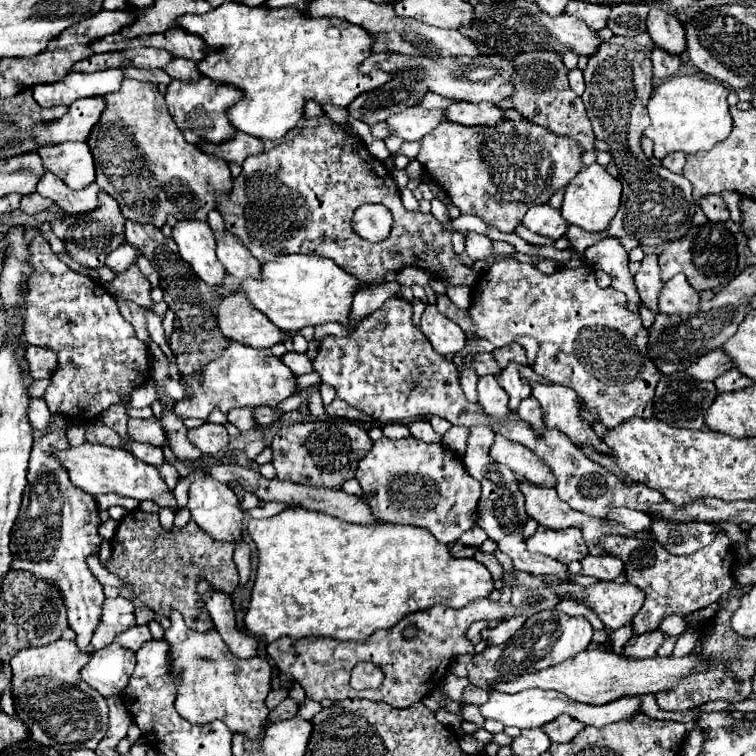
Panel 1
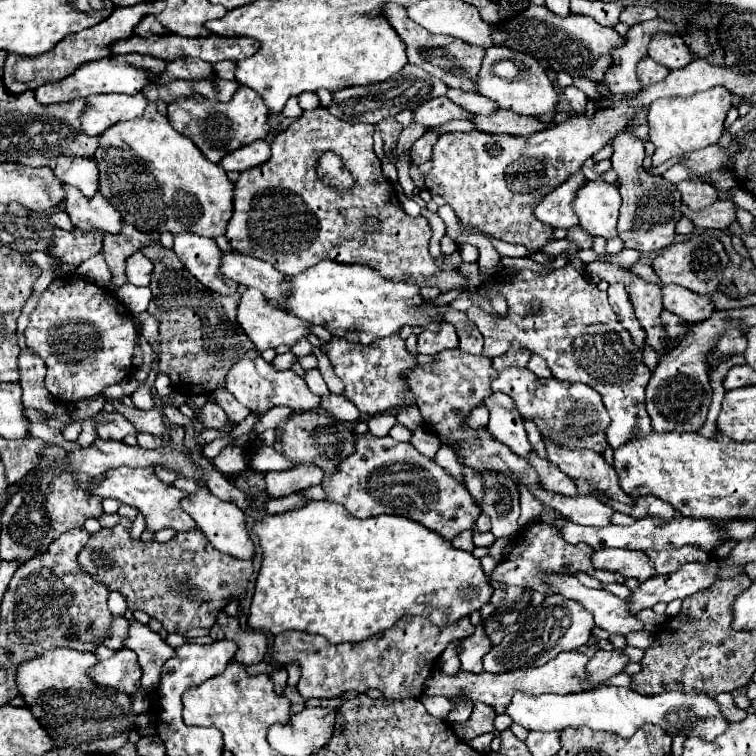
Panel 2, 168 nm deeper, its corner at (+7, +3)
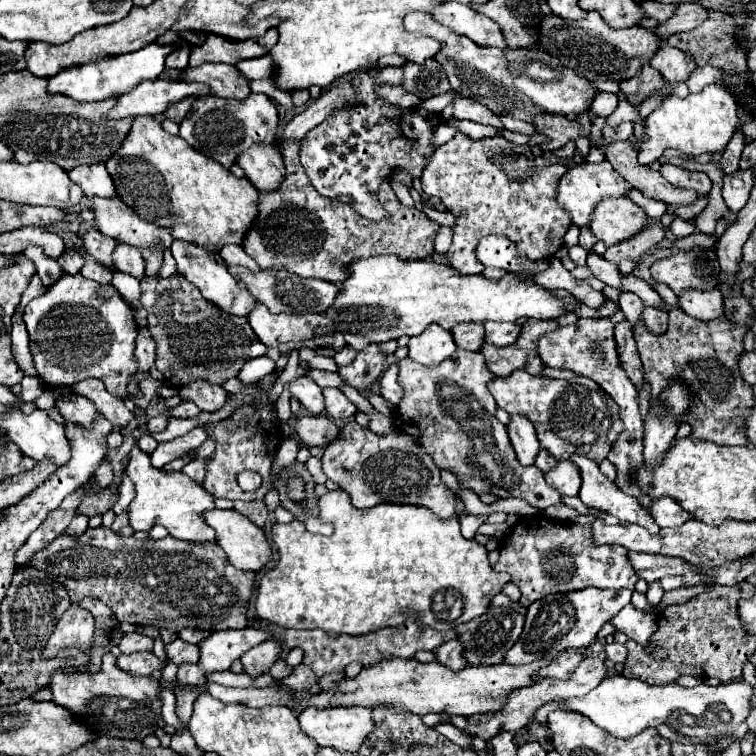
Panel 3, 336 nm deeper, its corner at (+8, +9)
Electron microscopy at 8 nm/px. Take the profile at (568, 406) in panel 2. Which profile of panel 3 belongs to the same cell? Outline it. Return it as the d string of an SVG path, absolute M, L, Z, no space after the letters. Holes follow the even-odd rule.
M513 371L507 377L495 377L489 383L489 391L497 405L507 413L519 413L535 425L541 447L547 449L557 461L579 453L601 463L607 457L611 443L623 429L617 403L607 393L603 393L593 379L587 377L563 381L533 377L527 371Z

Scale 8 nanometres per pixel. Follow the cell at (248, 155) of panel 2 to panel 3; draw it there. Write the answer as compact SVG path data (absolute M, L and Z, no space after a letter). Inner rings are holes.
M257 143L255 147L249 147L239 155L237 165L259 191L275 191L285 175L283 159L275 145Z

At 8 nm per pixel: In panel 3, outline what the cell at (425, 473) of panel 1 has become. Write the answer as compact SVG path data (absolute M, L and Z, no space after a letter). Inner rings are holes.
M349 421L343 427L341 439L331 443L321 459L323 473L349 493L351 503L357 509L375 507L379 503L397 503L427 507L439 519L457 515L455 495L441 481L439 467L435 467L431 455L427 455L419 443L401 431L379 437L367 427L359 427L355 421Z

